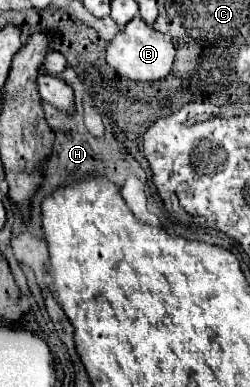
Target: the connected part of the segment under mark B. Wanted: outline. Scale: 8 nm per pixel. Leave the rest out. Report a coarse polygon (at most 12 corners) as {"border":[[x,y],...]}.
{"border":[[135,16],[107,44],[107,64],[135,82],[171,72],[175,48]]}

